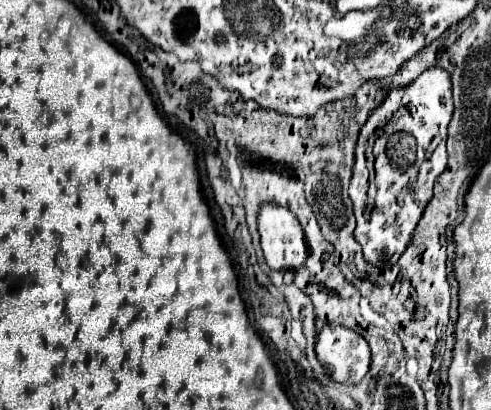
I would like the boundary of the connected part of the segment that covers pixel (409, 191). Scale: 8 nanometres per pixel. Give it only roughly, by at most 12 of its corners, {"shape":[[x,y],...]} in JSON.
{"shape":[[451,75],[395,87],[361,127],[349,197],[397,263],[447,167]]}

